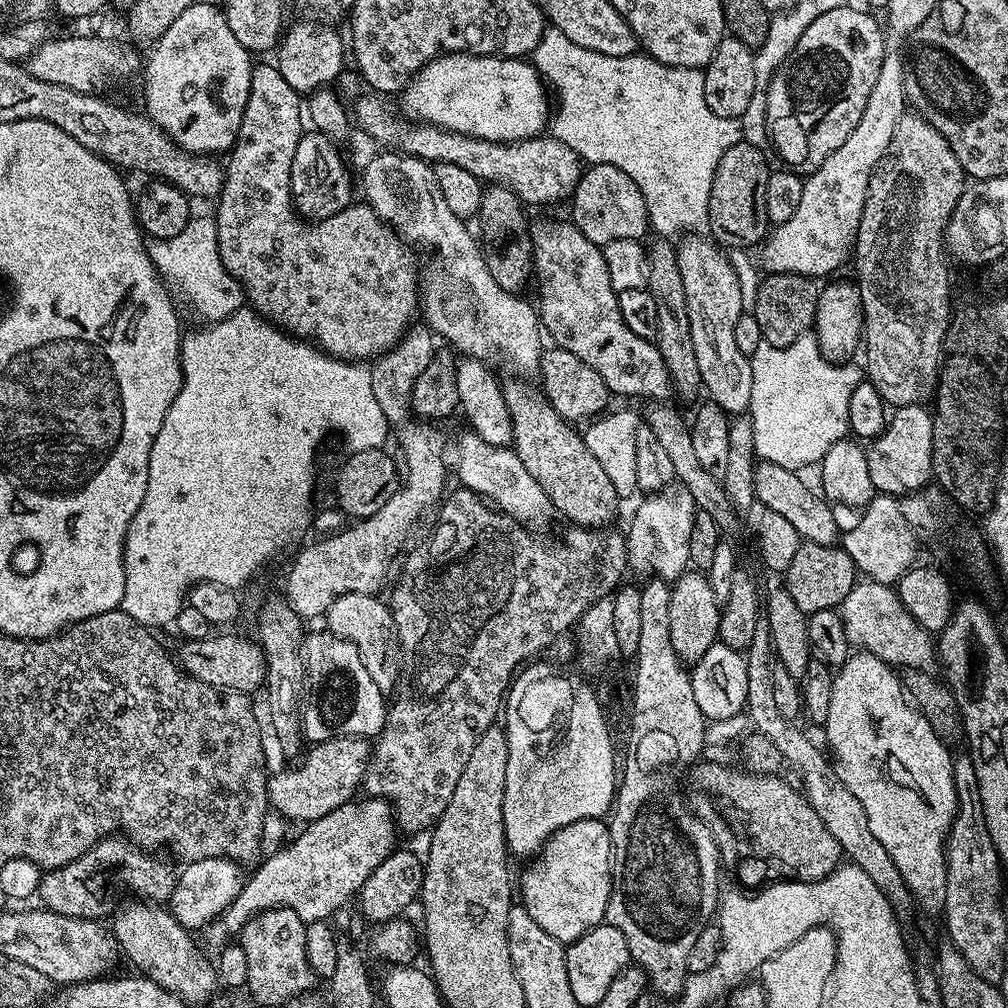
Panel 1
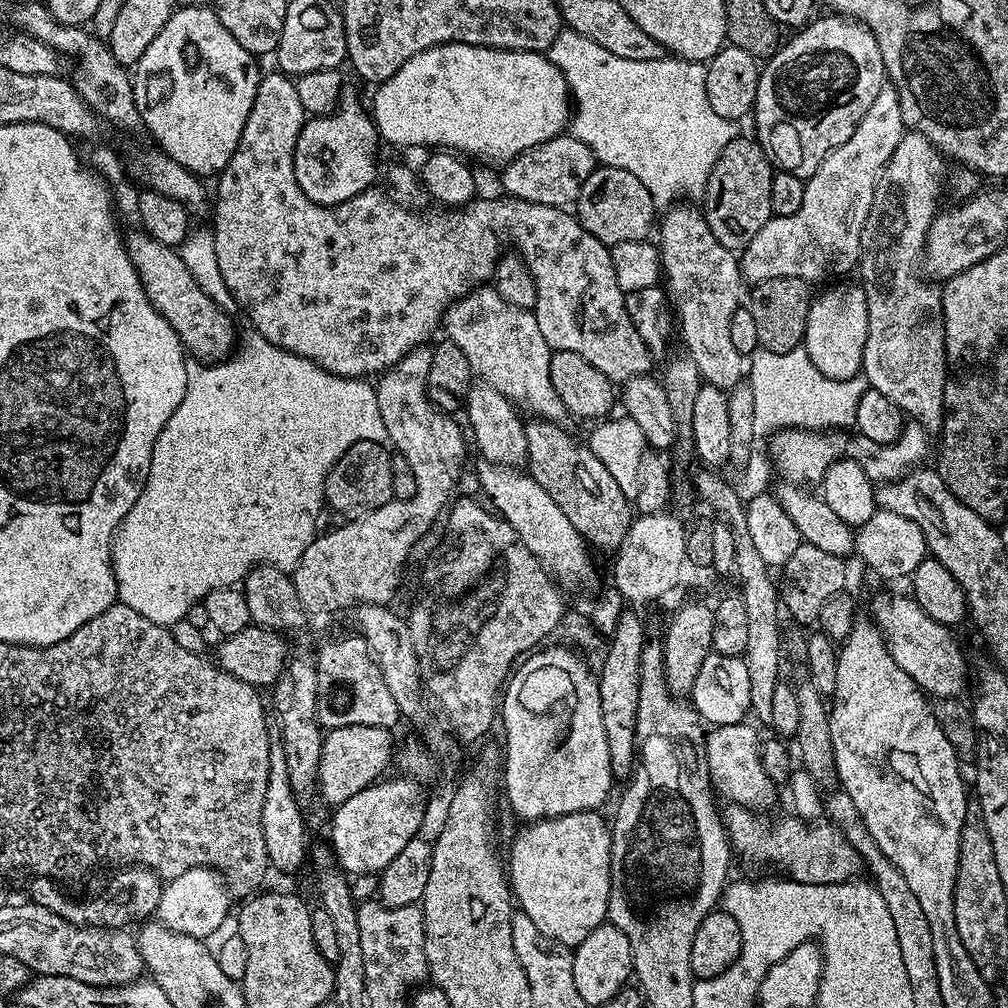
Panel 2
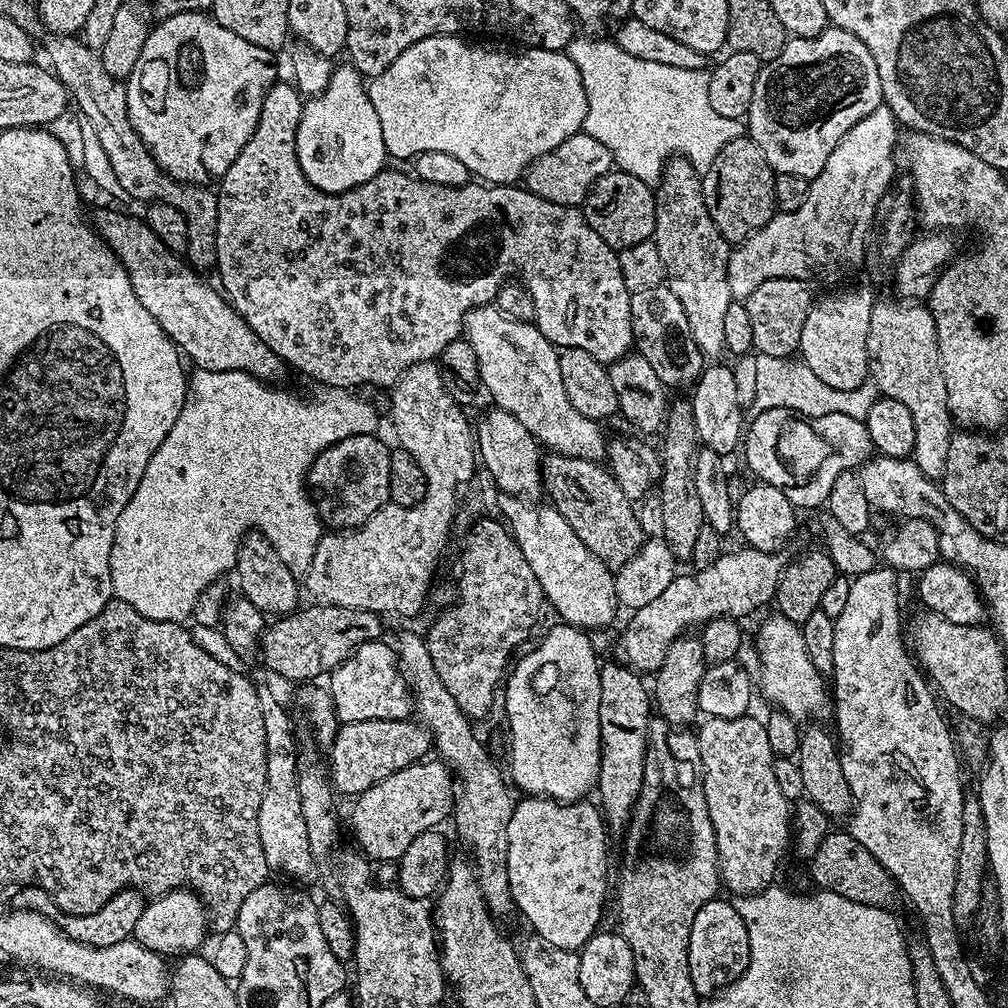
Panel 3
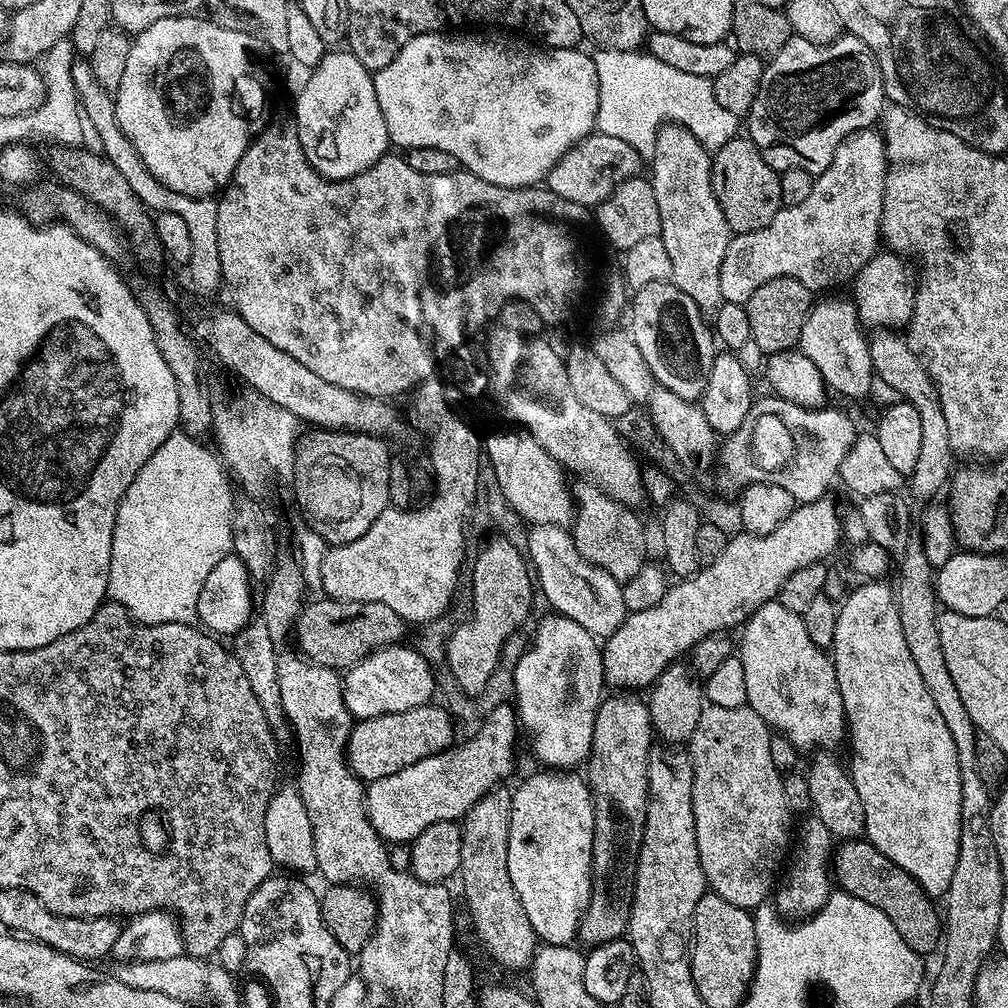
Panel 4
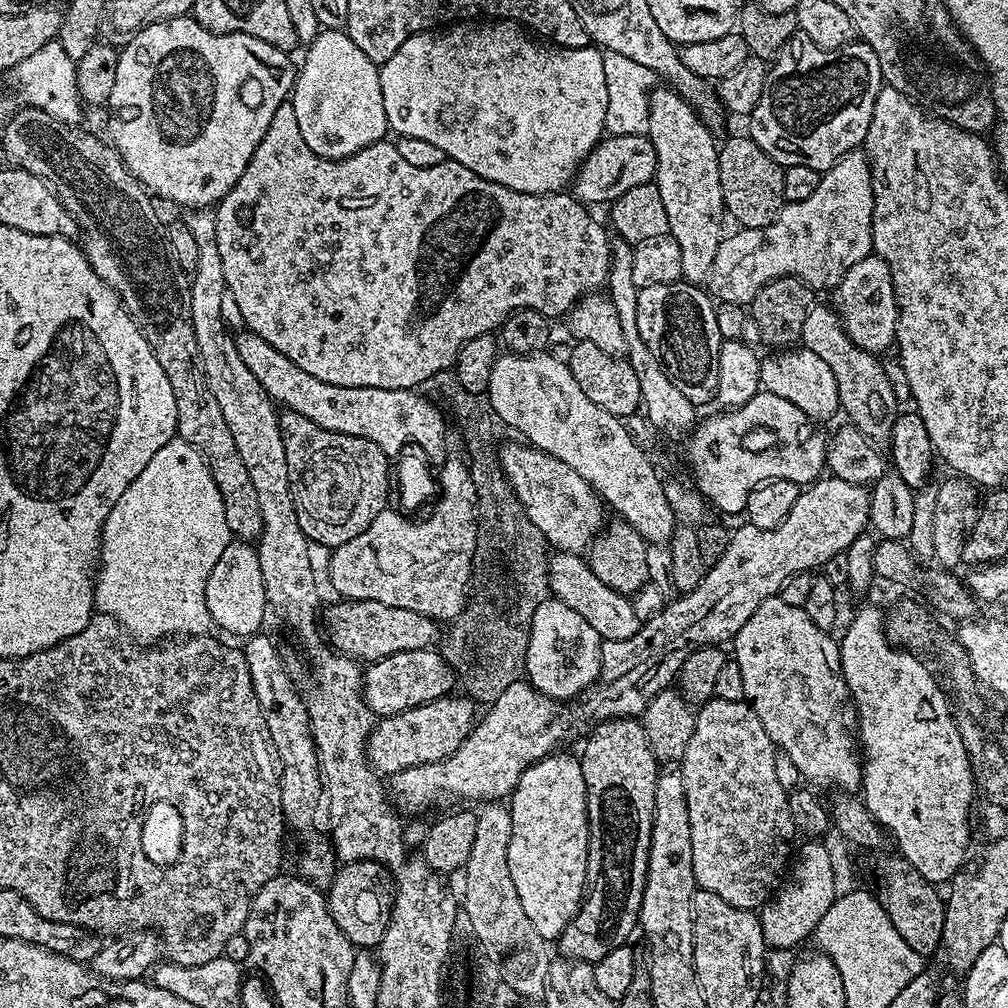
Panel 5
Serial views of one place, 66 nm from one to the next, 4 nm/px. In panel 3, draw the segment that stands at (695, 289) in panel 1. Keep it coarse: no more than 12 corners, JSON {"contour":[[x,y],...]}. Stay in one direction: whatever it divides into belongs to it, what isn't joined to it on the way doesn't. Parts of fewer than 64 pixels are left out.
{"contour":[[669,163],[655,189],[666,286],[705,357],[725,351],[730,241],[701,173]]}

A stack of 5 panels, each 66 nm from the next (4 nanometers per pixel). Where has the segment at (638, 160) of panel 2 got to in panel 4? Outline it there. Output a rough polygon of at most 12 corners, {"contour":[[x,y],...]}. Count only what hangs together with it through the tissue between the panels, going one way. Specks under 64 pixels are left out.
{"contour":[[600,48],[597,133],[651,157],[669,122],[737,139],[713,81]]}

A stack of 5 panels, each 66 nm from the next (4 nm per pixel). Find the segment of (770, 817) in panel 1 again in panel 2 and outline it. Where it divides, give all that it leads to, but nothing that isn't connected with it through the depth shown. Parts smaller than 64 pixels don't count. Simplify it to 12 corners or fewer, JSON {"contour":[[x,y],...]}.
{"contour":[[728,807],[730,847],[799,884],[846,884],[866,865],[831,822],[777,824]]}

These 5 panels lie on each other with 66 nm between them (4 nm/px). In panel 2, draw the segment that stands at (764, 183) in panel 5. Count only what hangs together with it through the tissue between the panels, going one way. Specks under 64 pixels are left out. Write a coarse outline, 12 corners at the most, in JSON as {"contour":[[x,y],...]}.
{"contour":[[737,136],[714,162],[704,221],[743,250],[773,217],[774,165]]}

